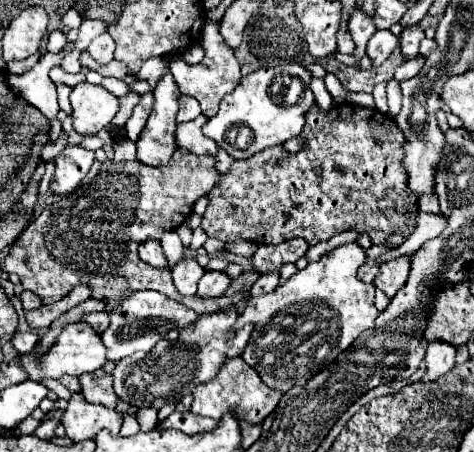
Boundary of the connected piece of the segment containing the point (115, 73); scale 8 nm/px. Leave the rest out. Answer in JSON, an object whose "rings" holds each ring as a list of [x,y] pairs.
{"rings":[[[111,60],[109,64],[97,64],[97,62],[95,62],[91,70],[99,72],[101,76],[113,76],[113,78],[119,78],[119,80],[123,80],[123,78],[135,80],[133,76],[129,76],[129,74],[127,74],[127,68],[125,68],[125,64],[117,62],[117,60]]]}

